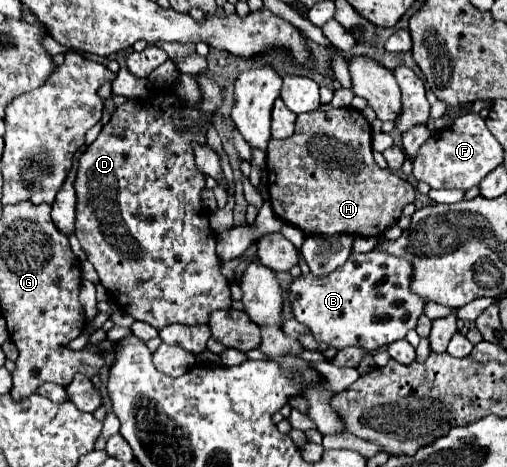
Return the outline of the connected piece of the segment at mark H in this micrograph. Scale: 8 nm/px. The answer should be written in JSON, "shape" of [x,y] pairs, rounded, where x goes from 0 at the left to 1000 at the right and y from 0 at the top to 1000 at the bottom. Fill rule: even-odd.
{"shape":[[[677,229],[677,233],[653,233],[653,238],[613,238],[602,246],[586,246],[586,263],[582,263],[582,285],[570,298],[535,298],[531,315],[527,315],[527,370],[531,370],[531,430],[535,443],[542,452],[542,460],[582,486],[590,486],[602,503],[669,503],[669,499],[684,499],[684,503],[712,503],[712,507],[748,507],[763,486],[779,482],[783,469],[791,465],[791,452],[803,435],[819,435],[819,413],[822,405],[783,379],[779,370],[771,370],[767,362],[751,362],[732,332],[732,268],[728,259],[712,246],[712,238],[696,233],[696,229]]]}

